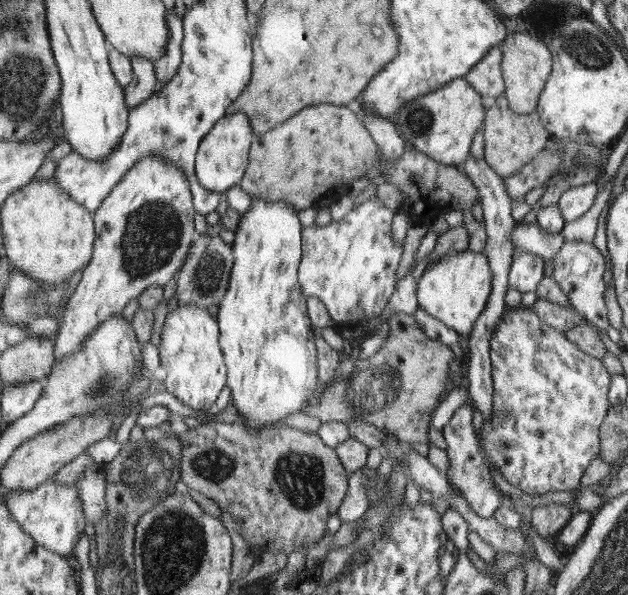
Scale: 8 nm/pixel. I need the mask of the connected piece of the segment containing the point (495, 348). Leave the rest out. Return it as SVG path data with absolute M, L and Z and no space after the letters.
M518 307L500 318L489 341L489 354L494 389L493 410L490 412L490 418L484 421L484 426L480 429L481 437L478 441L479 449L484 453L485 461L488 465L494 463L508 483L529 494L538 493L542 495L548 493L548 491L570 491L571 489L575 489L581 483L581 477L590 465L592 458L596 454L599 454L600 451L599 429L605 415L612 406L608 401L609 385L611 382L611 374L608 372L608 369L604 366L601 359L599 360L594 356L584 353L577 345L568 341L565 332L561 332L551 325L545 324L534 313L531 307Z

